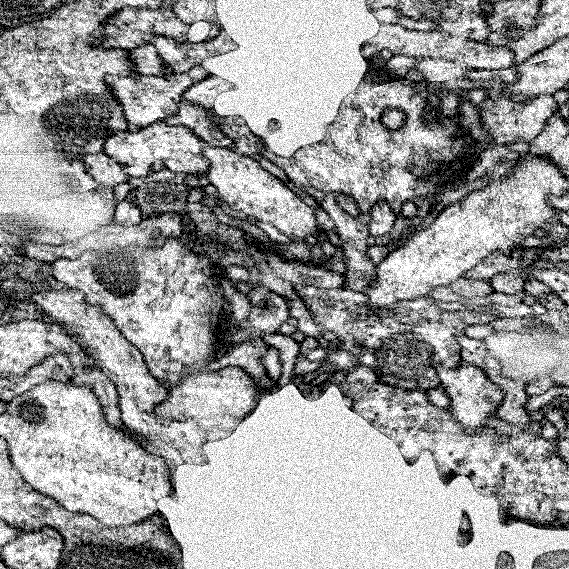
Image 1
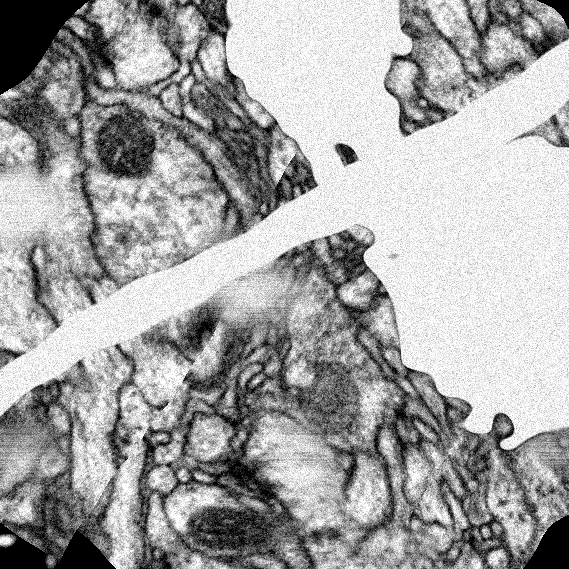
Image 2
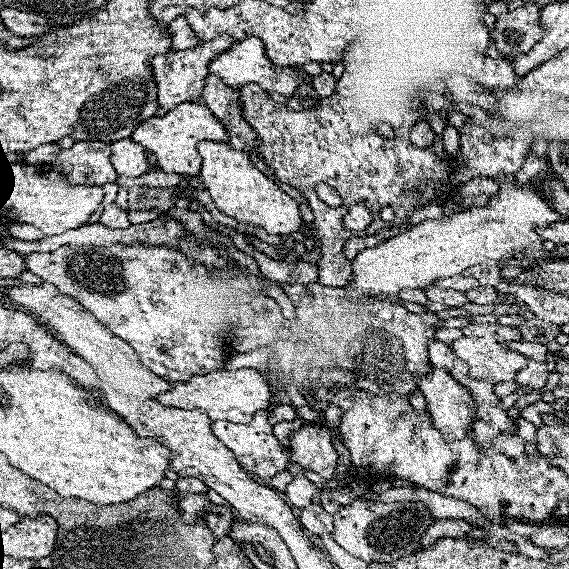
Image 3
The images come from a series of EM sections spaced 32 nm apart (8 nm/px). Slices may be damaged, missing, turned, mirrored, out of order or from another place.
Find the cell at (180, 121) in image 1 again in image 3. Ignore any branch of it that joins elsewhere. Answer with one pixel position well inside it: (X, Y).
(224, 101)

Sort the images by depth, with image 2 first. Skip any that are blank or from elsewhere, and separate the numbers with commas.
2, 3, 1

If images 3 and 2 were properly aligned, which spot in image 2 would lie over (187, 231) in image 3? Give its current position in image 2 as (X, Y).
(229, 161)

